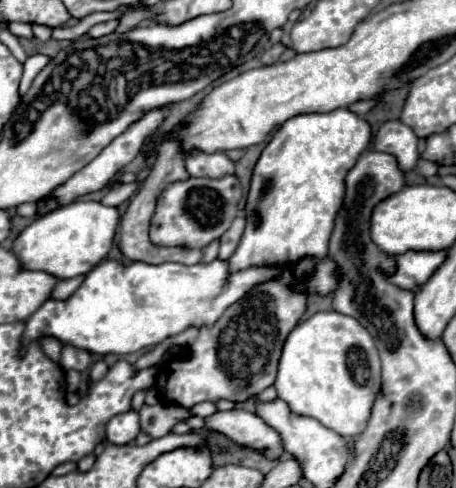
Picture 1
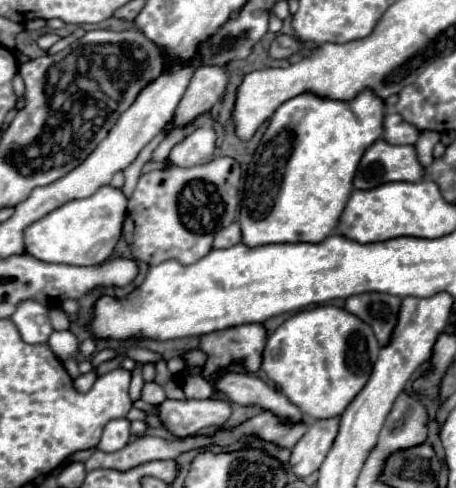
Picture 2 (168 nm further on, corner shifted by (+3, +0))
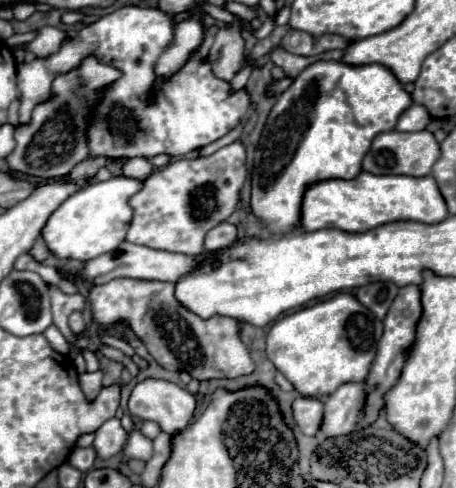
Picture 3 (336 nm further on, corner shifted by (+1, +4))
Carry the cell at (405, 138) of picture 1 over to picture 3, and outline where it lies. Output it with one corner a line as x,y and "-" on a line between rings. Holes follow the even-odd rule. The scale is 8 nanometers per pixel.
412,104
410,108
406,108
402,112
402,116
398,118
398,124
396,124
396,130
398,132
418,132
418,130
424,130
430,122
430,114
426,112
424,106
418,106
418,104

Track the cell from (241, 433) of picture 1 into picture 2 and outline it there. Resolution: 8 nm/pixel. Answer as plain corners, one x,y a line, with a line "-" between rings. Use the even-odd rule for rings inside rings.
170,400
158,406
162,426
176,438
190,436
204,426
224,424
230,416
230,406
222,400

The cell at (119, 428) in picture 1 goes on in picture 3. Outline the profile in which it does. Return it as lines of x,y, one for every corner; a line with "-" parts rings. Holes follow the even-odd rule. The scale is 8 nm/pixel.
118,418
106,420
98,430
94,438
94,448
98,452
98,458
110,458
118,452
122,452
124,444
128,440
128,432
122,428

